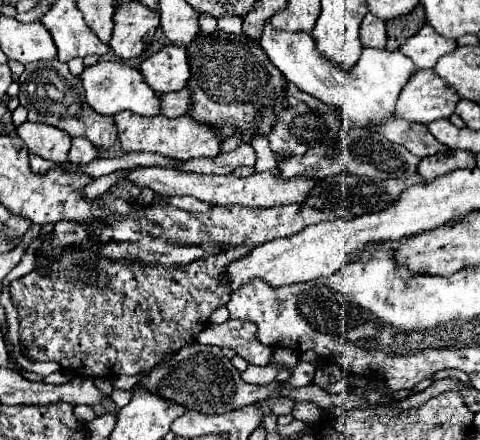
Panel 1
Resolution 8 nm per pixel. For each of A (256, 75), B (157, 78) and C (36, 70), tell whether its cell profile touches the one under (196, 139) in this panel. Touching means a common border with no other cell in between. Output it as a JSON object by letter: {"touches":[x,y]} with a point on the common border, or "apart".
{"A":{"touches":[204,125]},"B":"apart","C":{"touches":[115,127]}}

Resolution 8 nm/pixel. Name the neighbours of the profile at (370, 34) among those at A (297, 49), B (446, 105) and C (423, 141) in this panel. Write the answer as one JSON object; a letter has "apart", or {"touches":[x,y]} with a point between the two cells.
{"A":{"touches":[374,47]},"B":"apart","C":"apart"}

